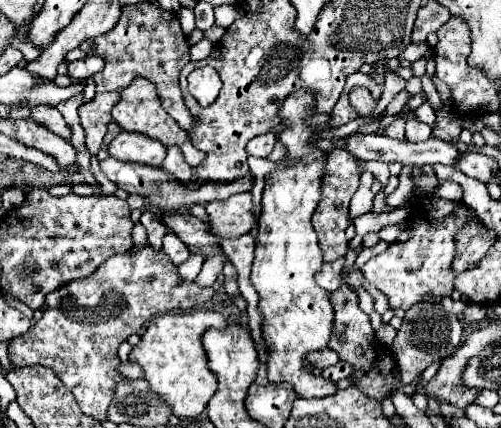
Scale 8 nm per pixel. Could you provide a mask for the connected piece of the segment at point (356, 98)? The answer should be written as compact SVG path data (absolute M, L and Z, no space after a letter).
M355 87L351 93L349 93L349 103L353 105L353 109L357 111L359 117L367 117L375 111L377 107L377 101L373 99L371 91L365 89L365 87Z

